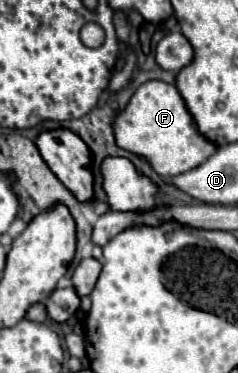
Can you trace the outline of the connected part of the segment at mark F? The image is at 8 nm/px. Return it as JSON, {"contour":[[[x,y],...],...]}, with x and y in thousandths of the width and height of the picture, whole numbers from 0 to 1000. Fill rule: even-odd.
{"contour":[[[613,217],[571,239],[546,276],[479,324],[479,362],[496,394],[605,416],[655,464],[681,475],[731,475],[807,448],[832,448],[874,426],[916,394],[899,378],[866,373],[815,330],[807,303],[790,298],[748,233],[689,217]]]}

